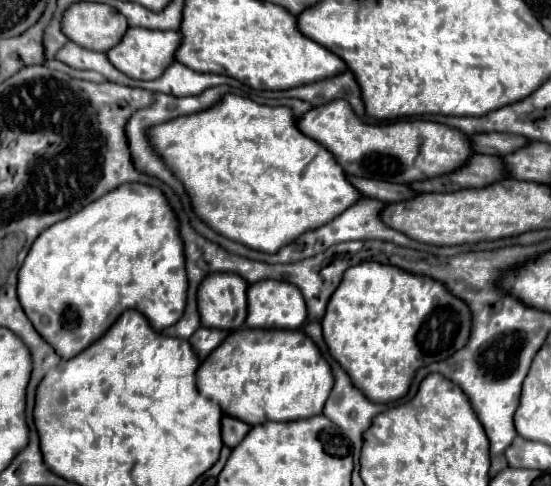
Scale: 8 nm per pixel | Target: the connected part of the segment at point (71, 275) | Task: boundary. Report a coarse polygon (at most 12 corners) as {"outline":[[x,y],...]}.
{"outline":[[122,184],[36,238],[18,300],[62,360],[122,310],[184,312],[164,194]]}

